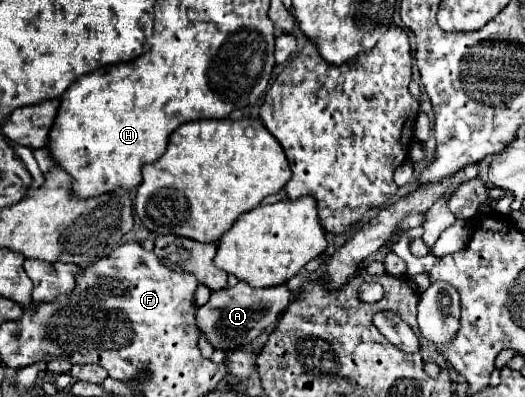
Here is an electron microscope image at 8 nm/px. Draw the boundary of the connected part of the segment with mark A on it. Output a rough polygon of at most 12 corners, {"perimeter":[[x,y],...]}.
{"perimeter":[[287,285],[211,293],[195,317],[215,349],[277,325]]}

